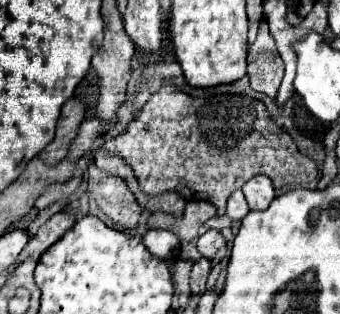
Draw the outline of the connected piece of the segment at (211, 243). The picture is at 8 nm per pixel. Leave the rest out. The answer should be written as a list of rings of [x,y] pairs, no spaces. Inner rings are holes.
[[[211,228],[211,230],[207,230],[207,232],[197,240],[197,248],[199,248],[201,256],[211,258],[213,264],[217,264],[217,262],[221,262],[221,260],[225,258],[225,254],[227,254],[227,240],[225,240],[225,236],[221,234],[221,230]]]

